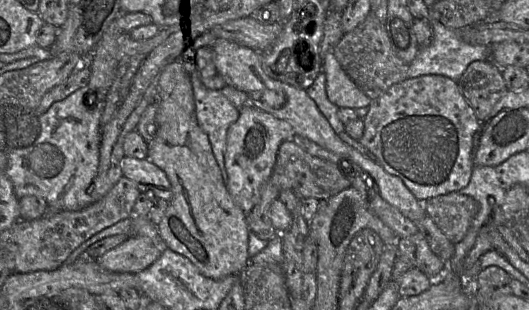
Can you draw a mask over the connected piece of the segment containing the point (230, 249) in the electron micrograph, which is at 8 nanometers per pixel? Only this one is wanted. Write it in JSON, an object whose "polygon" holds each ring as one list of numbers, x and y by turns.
{"polygon":[[177,60,170,61,159,73,157,86,160,93,156,114,158,129,148,144,147,159,166,173,173,189,173,199,168,202,169,207,158,226,160,237,168,249,188,258,205,277,219,280,229,275,238,276,250,263,247,214,229,193,225,172,216,161,208,135,198,124,190,76]]}

